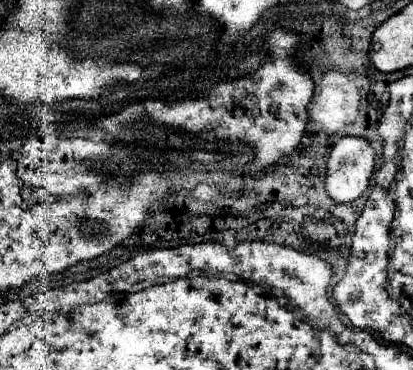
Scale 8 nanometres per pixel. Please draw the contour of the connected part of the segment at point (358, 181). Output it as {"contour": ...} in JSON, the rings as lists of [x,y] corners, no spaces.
{"contour":[[[343,137],[329,155],[329,175],[325,189],[339,203],[355,201],[363,195],[375,169],[375,151],[363,137]]]}

